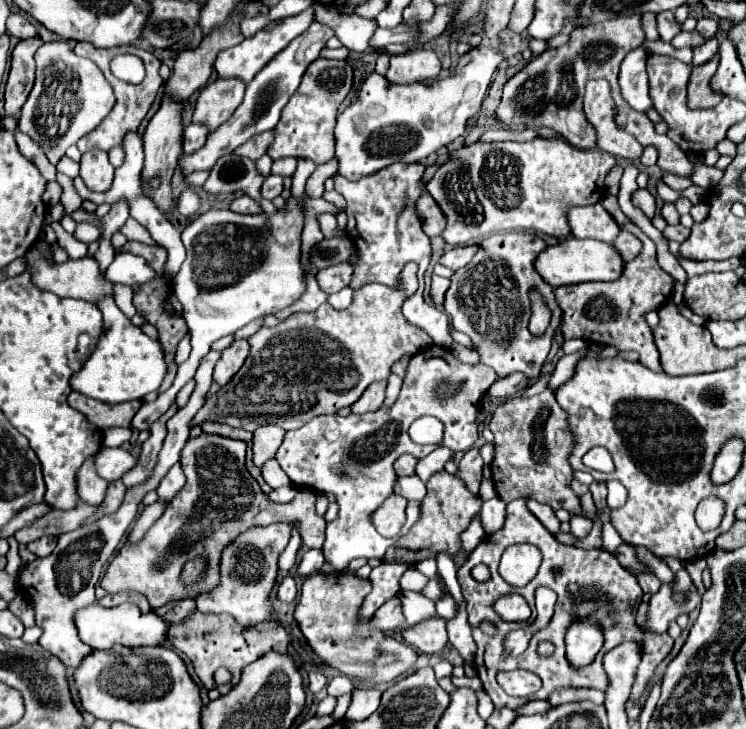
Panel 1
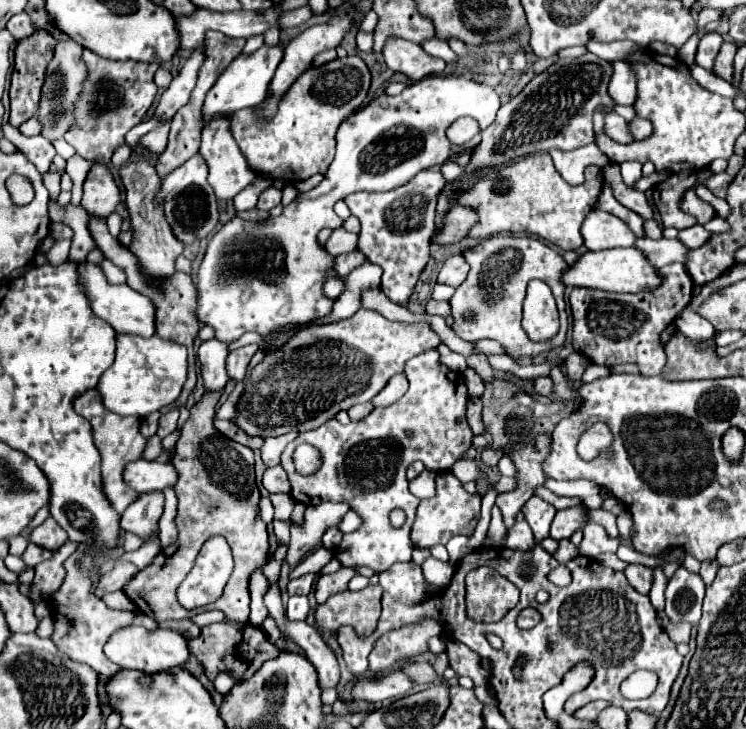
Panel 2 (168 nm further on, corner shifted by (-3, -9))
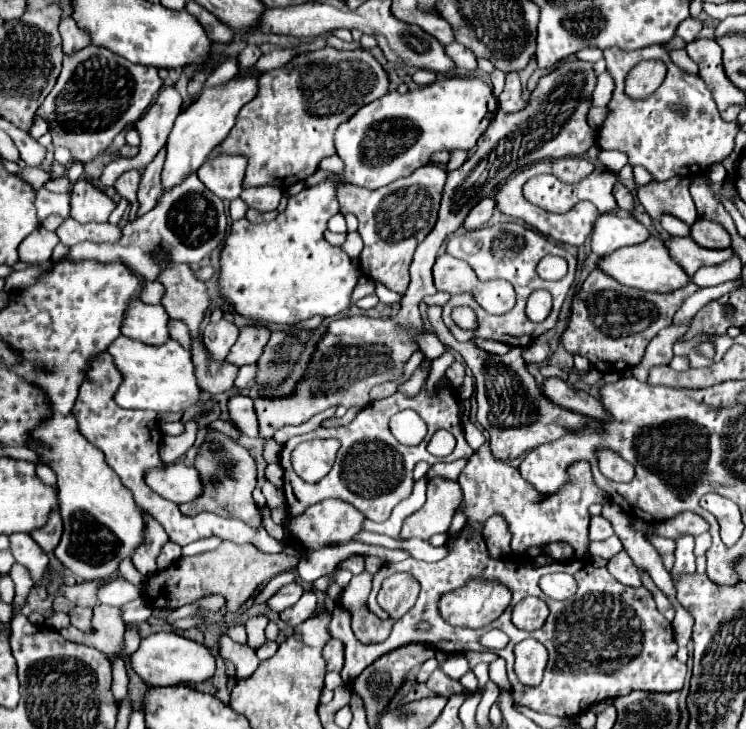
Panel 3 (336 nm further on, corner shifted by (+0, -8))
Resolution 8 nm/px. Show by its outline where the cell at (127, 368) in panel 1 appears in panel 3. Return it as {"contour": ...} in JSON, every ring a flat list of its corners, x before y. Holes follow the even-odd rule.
{"contour":[[122,336,116,338,108,350,114,356,118,370,124,374,124,382,114,396,118,406,154,412,184,412,200,402,202,388,198,386,192,354,176,340,168,340,164,346,146,346]]}

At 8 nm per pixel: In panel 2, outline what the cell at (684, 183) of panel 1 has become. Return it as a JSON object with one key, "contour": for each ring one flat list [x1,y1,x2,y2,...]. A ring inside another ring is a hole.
{"contour":[[697,186,696,193,702,200,708,202,715,210,715,212,722,218,725,218,730,211,730,207,725,199,715,196,711,191,708,191,704,186]]}

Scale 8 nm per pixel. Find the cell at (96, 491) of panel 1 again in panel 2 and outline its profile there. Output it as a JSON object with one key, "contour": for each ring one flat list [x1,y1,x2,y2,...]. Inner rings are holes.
{"contour":[[89,389,87,393,83,393,79,399,77,399,77,415,83,415,91,427,93,427,93,439,95,439,95,445,97,449,103,453,103,491,109,499,109,503,113,503,113,509,117,513,123,513,125,507,137,499,137,493,133,489,129,489,125,483,123,483,123,465,127,465,129,461,135,461,141,457,141,451,145,447,145,437,139,433,139,419,137,417,121,417,121,415,115,415,111,411,107,411,101,403,101,397,95,389]]}

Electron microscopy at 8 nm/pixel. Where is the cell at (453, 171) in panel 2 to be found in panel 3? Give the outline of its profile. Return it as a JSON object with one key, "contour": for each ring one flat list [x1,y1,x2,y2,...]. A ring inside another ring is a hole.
{"contour":[[450,150,450,162,448,162,448,172,460,168,468,158,468,150]]}

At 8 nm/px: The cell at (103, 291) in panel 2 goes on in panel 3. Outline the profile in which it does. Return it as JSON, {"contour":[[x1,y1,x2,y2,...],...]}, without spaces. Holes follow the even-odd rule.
{"contour":[[138,300,132,302,130,310,126,312,126,318,122,322,122,334,150,346,160,346,170,338,168,322,170,318,160,304,152,306]]}

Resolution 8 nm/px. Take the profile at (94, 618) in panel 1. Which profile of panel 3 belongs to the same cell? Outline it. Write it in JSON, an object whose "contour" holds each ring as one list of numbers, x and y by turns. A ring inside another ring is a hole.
{"contour":[[158,632,140,642,140,648,132,654,130,666,136,674,152,686,186,686,186,684,200,684,214,676,216,672,216,658,212,652,188,638,182,638,174,632]]}

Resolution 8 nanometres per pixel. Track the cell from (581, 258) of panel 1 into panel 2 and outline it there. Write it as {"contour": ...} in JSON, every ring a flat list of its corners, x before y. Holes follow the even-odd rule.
{"contour":[[635,247,587,251,563,271,561,279,567,287,589,287,589,289,615,291,615,293,647,291,647,289,655,289,661,283,661,279,657,275,657,269,653,269,649,265,649,261,645,259,645,255,641,251,637,251]]}

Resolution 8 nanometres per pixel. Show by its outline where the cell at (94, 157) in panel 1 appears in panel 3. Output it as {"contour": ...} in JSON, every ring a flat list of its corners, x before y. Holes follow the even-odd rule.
{"contour":[[78,180,70,194,70,216,80,224,108,222,116,204,88,180]]}

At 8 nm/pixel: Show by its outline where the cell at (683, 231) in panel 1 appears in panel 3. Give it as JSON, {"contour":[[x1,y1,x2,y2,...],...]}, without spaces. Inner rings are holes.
{"contour":[[698,218,692,224,692,240,704,248,728,248,730,234,724,230,722,224]]}

